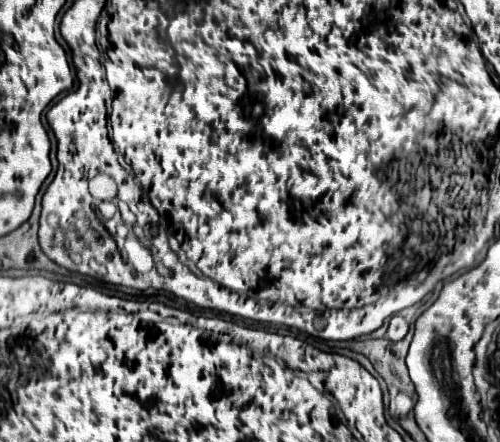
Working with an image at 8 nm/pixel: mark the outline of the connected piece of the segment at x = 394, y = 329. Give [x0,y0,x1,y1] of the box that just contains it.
[387,316,409,342]

